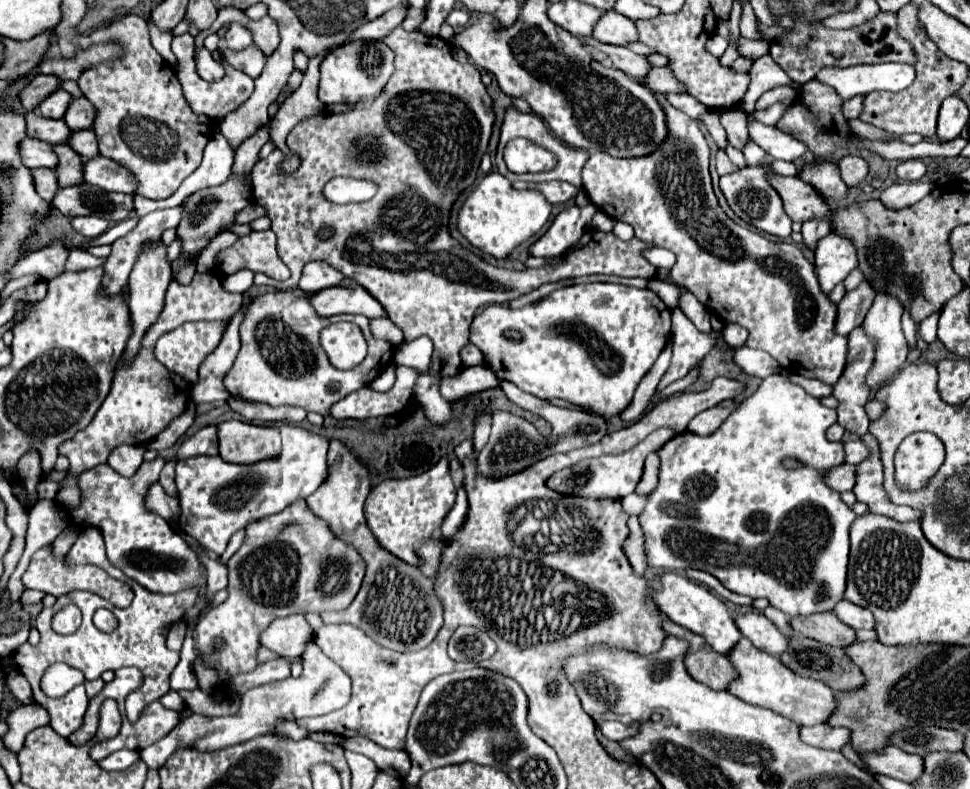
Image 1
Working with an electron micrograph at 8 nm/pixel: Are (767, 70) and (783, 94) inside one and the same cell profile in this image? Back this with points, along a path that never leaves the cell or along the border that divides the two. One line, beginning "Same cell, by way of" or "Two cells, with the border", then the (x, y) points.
Two cells, with the border (754, 111), (758, 98), (764, 92), (776, 86), (791, 86), (791, 88), (799, 93)

